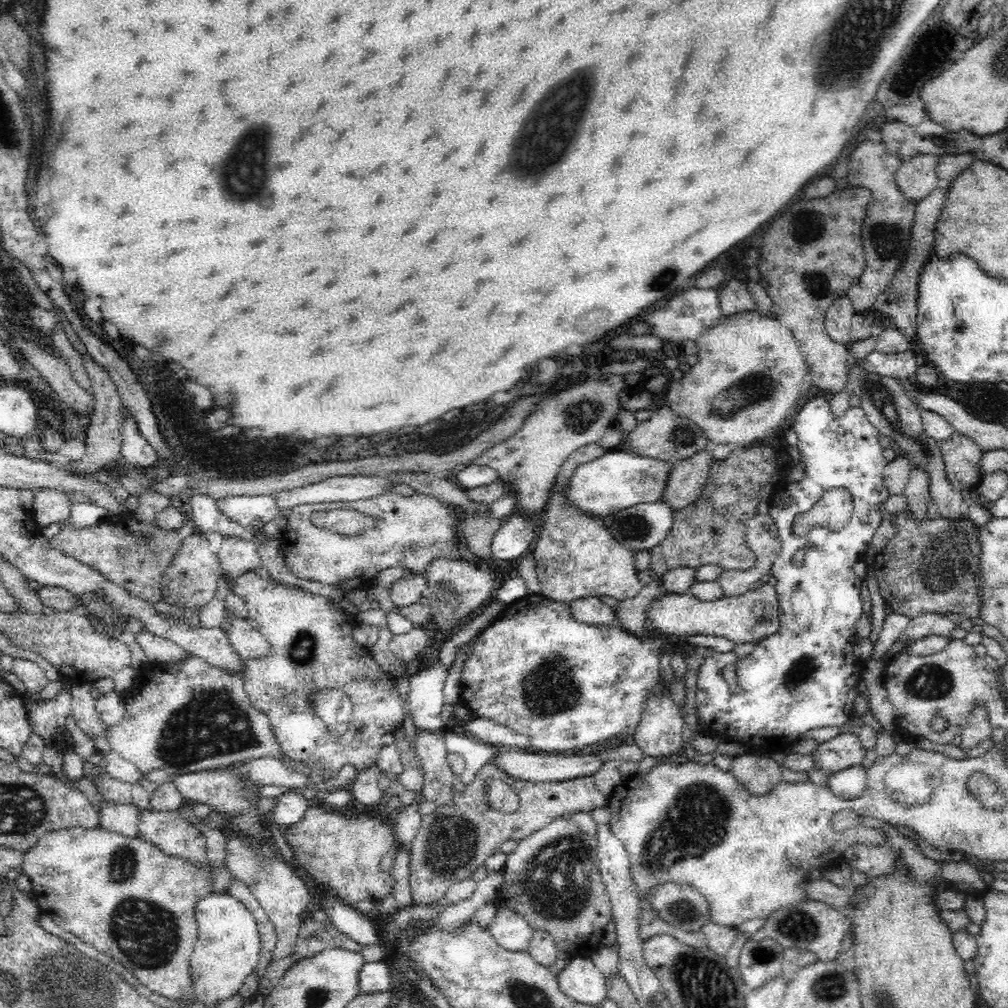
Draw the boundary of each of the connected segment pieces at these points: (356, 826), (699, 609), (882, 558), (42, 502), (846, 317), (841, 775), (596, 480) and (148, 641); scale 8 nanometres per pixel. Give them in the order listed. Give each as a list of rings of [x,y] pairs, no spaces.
[[[308,808],[306,816],[294,824],[284,828],[286,832],[286,840],[292,846],[292,852],[296,854],[294,858],[300,860],[300,864],[320,882],[324,884],[326,892],[338,900],[342,900],[344,904],[352,906],[360,900],[372,900],[378,902],[382,900],[386,894],[392,894],[394,890],[394,878],[392,878],[392,870],[384,872],[382,866],[382,858],[396,848],[396,834],[394,834],[394,824],[392,820],[382,820],[380,816],[340,816],[340,814],[332,814],[330,810],[322,810],[322,808]]]
[[[774,582],[760,586],[758,590],[748,590],[742,596],[720,598],[714,602],[702,602],[692,594],[668,594],[664,592],[658,600],[652,602],[652,608],[646,614],[652,622],[652,628],[658,634],[668,636],[722,636],[734,644],[760,644],[772,634],[780,632],[780,602]]]
[[[910,514],[888,516],[898,534],[880,550],[874,562],[874,572],[880,584],[888,610],[904,614],[908,620],[936,612],[962,614],[980,618],[982,596],[976,582],[980,570],[980,528],[970,522],[970,516],[960,522],[924,520],[916,522]]]
[[[36,490],[34,500],[34,522],[40,530],[44,530],[50,524],[66,522],[72,516],[72,498],[68,494],[62,494],[58,490]]]
[[[848,296],[838,298],[826,312],[826,330],[828,336],[844,346],[850,346],[852,338],[850,338],[850,322],[856,316],[856,308],[852,304],[852,300],[848,300]]]
[[[854,766],[828,776],[826,784],[832,790],[832,794],[852,802],[864,794],[868,786],[868,770],[864,766]]]
[[[610,450],[602,458],[588,462],[584,466],[578,466],[566,486],[566,504],[582,512],[590,518],[608,518],[614,516],[626,508],[638,506],[638,504],[654,504],[662,502],[664,490],[668,488],[672,466],[658,458],[642,458],[634,456],[630,450]]]
[[[146,630],[138,634],[136,642],[146,652],[146,658],[150,660],[150,664],[180,664],[192,656],[190,652],[186,652],[178,644],[158,638],[154,634],[148,634]]]

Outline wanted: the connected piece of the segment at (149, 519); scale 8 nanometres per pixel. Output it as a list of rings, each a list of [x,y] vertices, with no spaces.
[[[146,492],[146,494],[140,494],[140,504],[136,512],[132,514],[122,512],[118,520],[110,520],[110,522],[104,522],[92,528],[84,528],[84,530],[64,526],[56,536],[50,538],[50,544],[64,556],[74,558],[98,570],[110,582],[154,604],[162,600],[162,584],[160,584],[162,574],[174,562],[176,554],[182,548],[182,540],[186,536],[186,532],[160,530],[156,524],[156,514],[160,514],[164,508],[172,504],[174,504],[172,498],[166,498],[158,492]]]

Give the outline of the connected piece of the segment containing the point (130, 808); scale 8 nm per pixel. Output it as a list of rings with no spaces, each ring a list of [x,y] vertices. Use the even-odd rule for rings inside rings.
[[[102,800],[100,806],[100,828],[118,832],[130,838],[138,838],[138,808],[134,804],[110,804]]]

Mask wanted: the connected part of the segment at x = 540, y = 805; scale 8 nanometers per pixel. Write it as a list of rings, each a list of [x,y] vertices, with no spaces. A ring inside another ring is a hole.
[[[488,762],[478,774],[476,780],[466,786],[464,794],[454,792],[452,802],[438,806],[436,812],[428,814],[422,818],[420,830],[416,834],[416,838],[412,840],[412,854],[410,854],[410,886],[412,886],[412,896],[414,896],[414,904],[422,904],[422,906],[436,906],[436,902],[440,902],[446,896],[446,890],[456,884],[462,882],[466,878],[472,878],[472,874],[484,866],[484,862],[488,858],[492,858],[498,848],[508,842],[508,840],[518,840],[522,842],[524,838],[528,838],[530,834],[534,834],[536,830],[542,830],[546,824],[550,824],[554,818],[566,818],[566,814],[572,812],[594,812],[596,808],[604,808],[608,806],[608,800],[596,786],[596,778],[594,776],[582,776],[576,780],[568,780],[568,782],[560,782],[560,784],[528,784],[522,780],[516,780],[508,774],[504,774],[496,764]],[[488,780],[498,780],[504,784],[510,784],[512,790],[516,790],[518,798],[520,798],[520,808],[516,812],[498,812],[498,810],[490,810],[486,806],[486,782]]]

